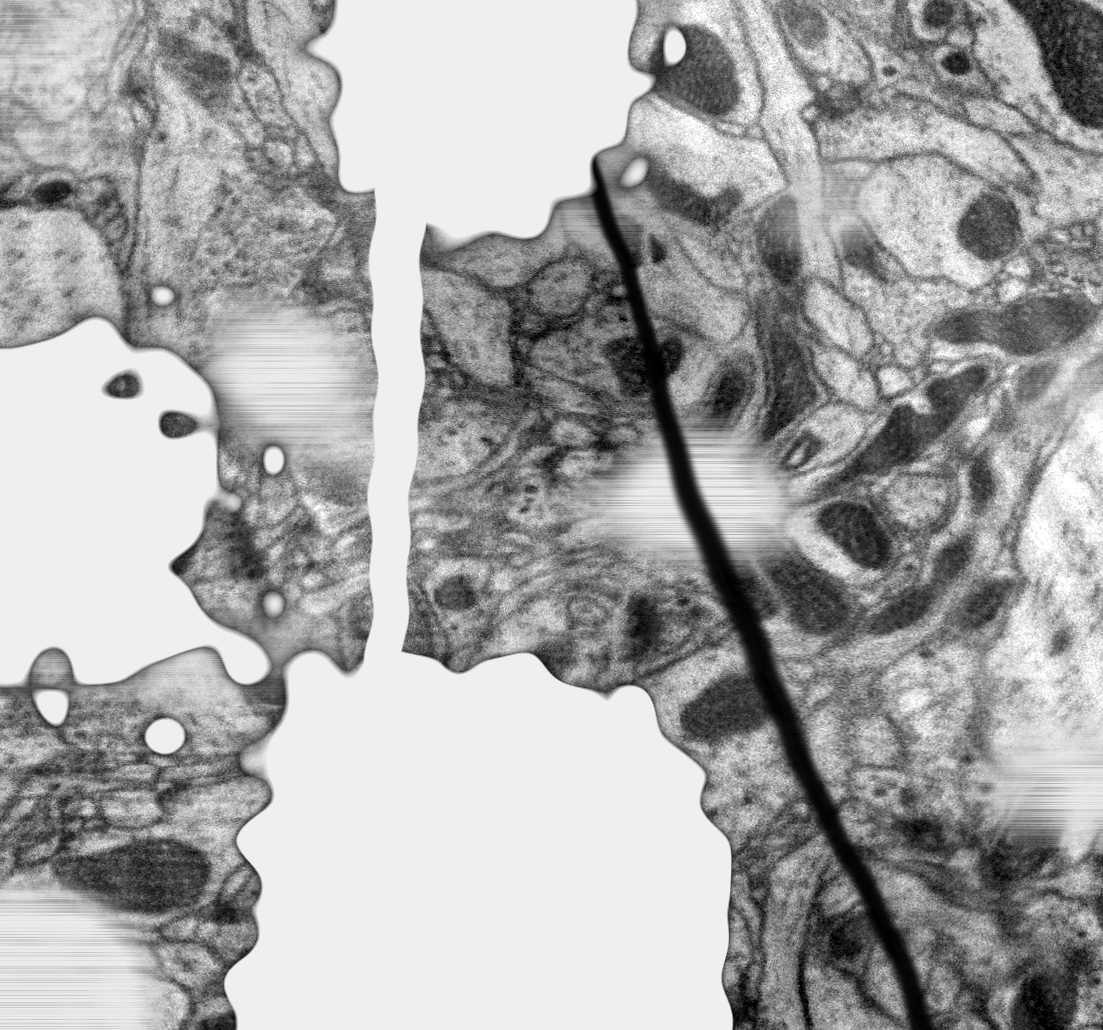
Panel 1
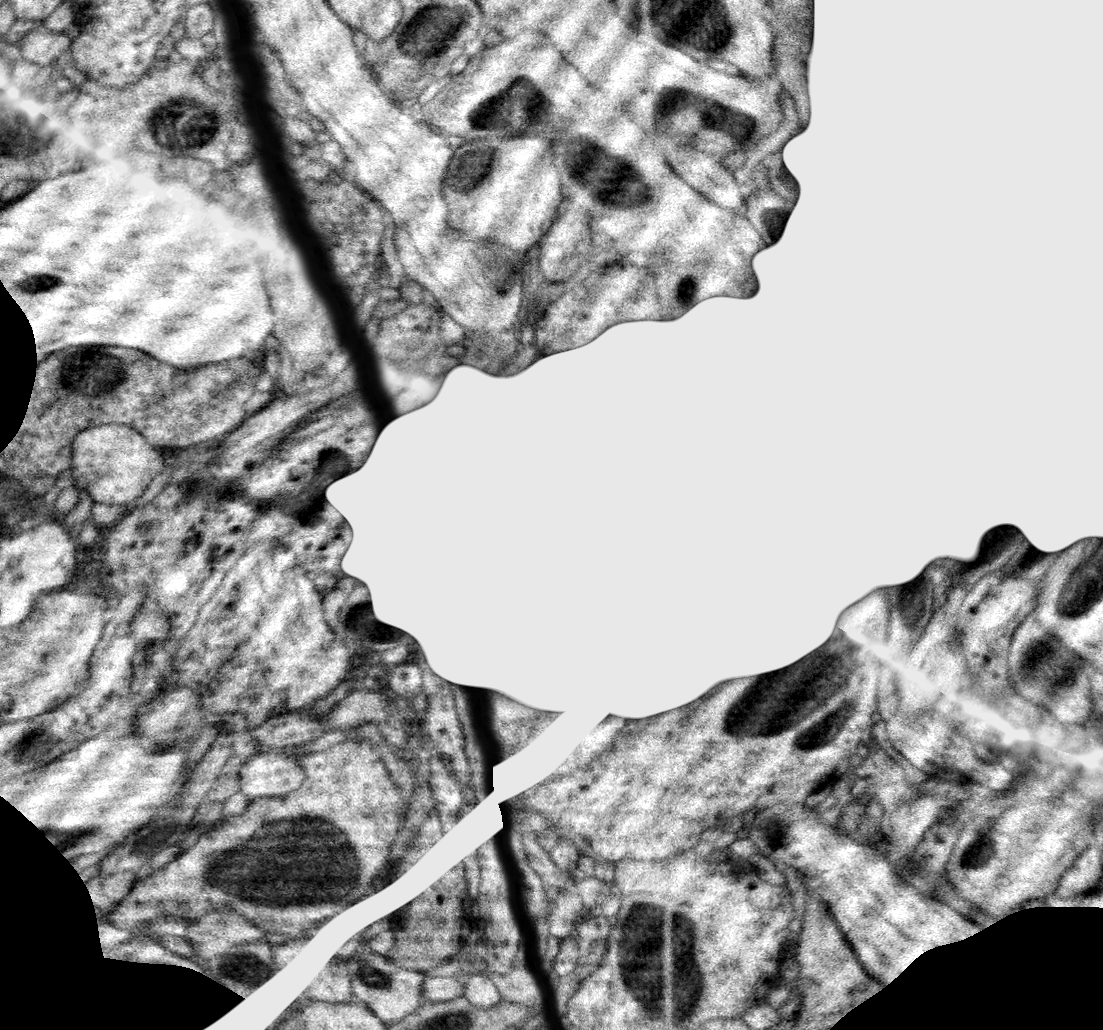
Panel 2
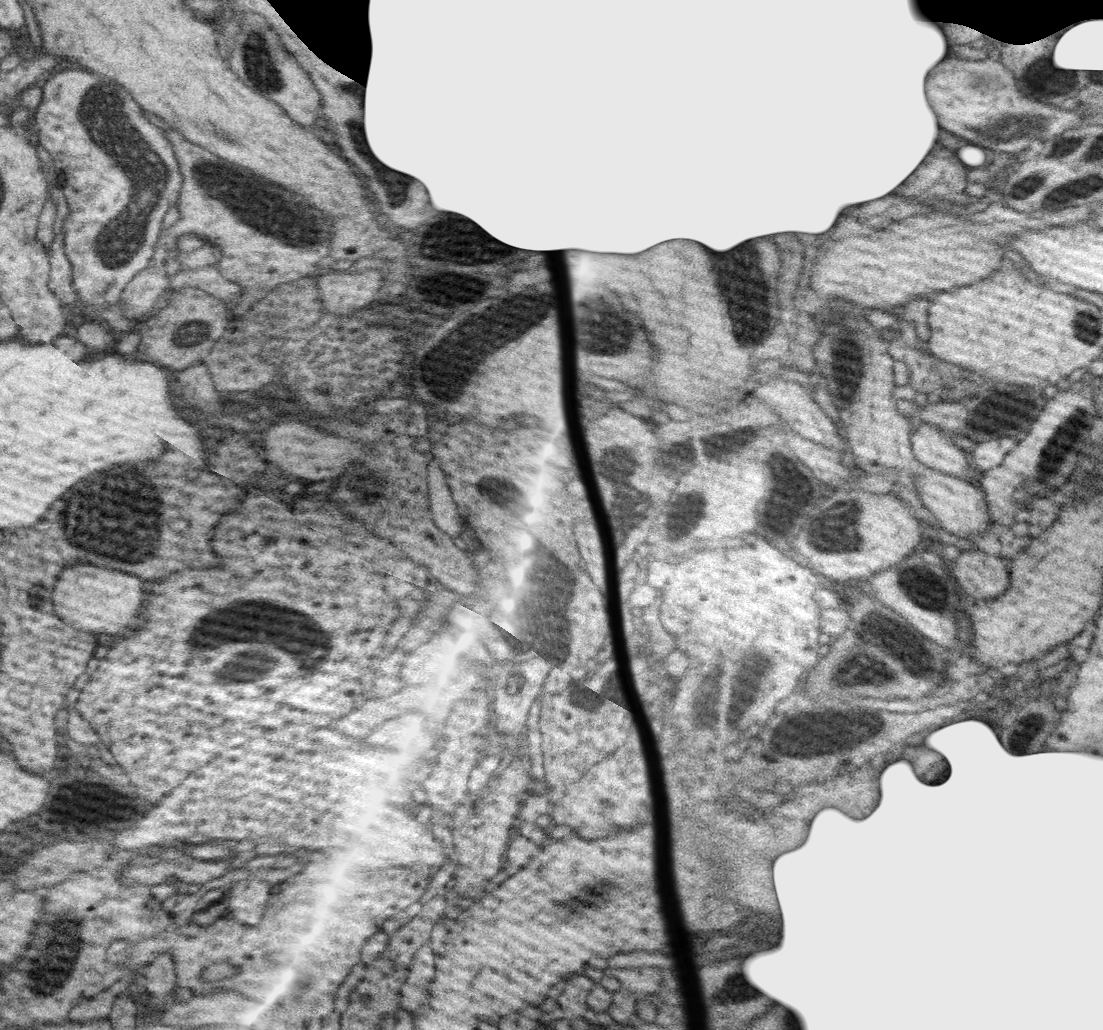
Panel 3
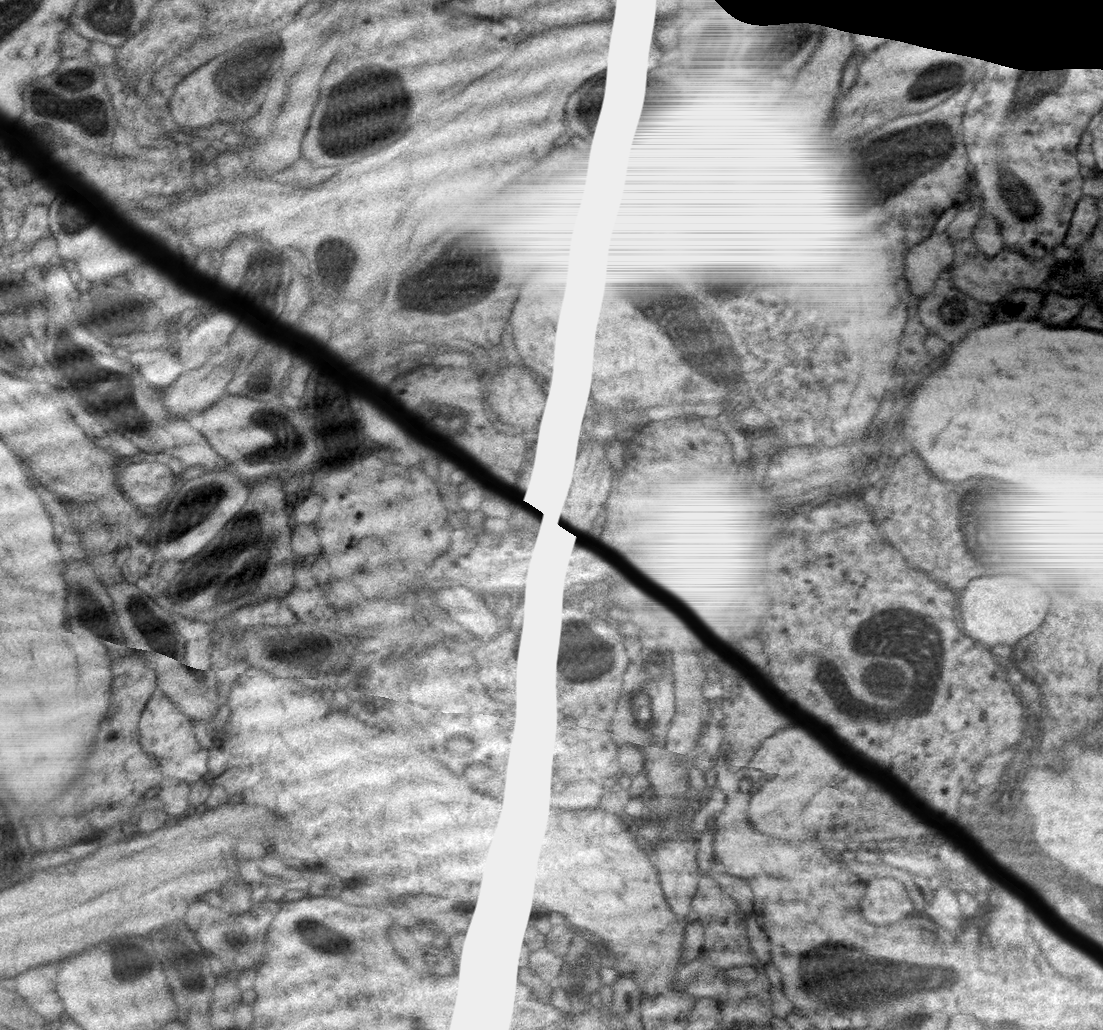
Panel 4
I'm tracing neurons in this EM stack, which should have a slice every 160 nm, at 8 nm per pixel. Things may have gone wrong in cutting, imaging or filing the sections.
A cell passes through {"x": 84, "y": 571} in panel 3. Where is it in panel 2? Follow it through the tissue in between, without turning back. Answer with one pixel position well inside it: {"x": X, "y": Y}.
{"x": 109, "y": 463}

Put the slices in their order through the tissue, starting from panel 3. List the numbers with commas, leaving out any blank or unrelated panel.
3, 4, 1, 2

